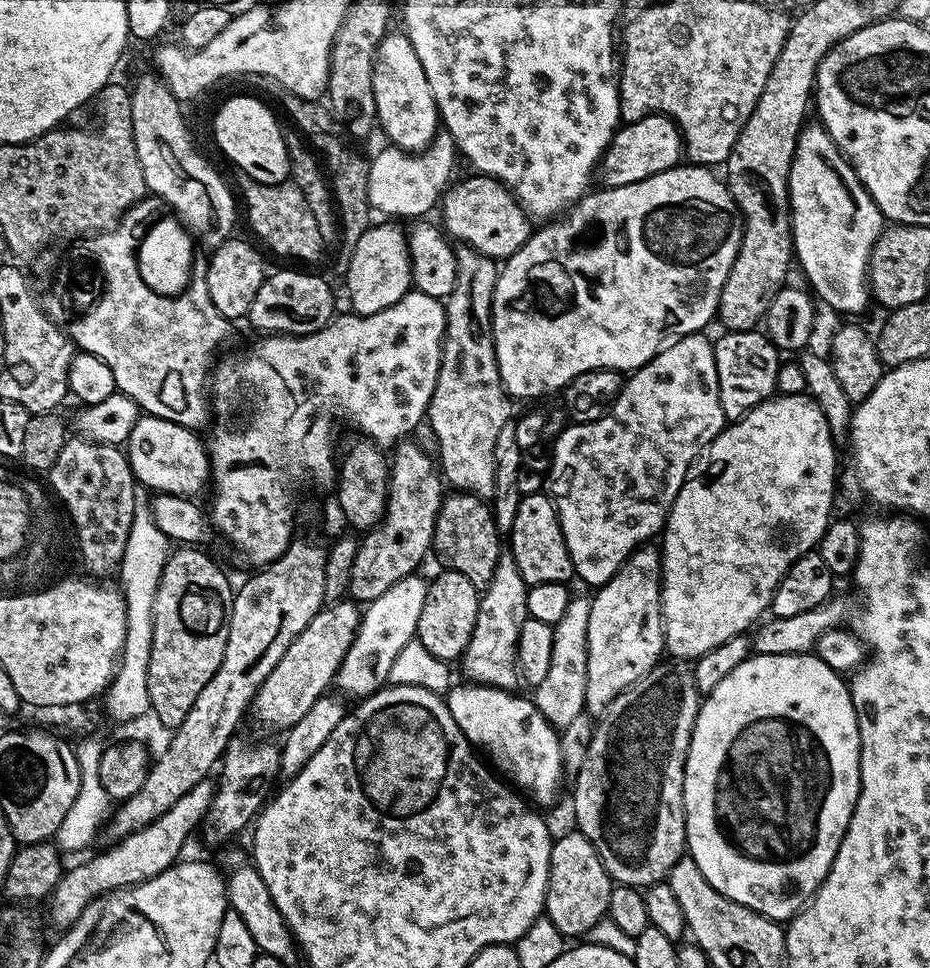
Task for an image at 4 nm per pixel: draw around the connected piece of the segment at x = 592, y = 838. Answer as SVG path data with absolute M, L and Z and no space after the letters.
M661 662L651 668L636 684L631 684L625 692L618 694L604 709L603 719L616 720L612 728L608 724L600 724L592 736L592 752L584 752L584 761L580 763L580 771L575 773L576 789L572 792L572 808L576 811L575 827L594 846L598 858L604 864L604 869L616 884L626 884L637 890L649 884L659 884L667 877L668 871L680 861L686 852L686 837L684 834L684 760L688 757L688 744L692 741L692 727L696 716L700 713L702 694L696 688L695 671L684 662Z

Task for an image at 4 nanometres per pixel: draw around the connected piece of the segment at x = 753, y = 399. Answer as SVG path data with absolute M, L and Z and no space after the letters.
M725 331L724 336L715 337L714 351L716 353L716 369L718 370L718 386L720 387L720 405L725 417L735 422L751 408L758 407L762 401L769 399L776 392L776 375L782 360L778 358L778 349L763 331L751 332Z

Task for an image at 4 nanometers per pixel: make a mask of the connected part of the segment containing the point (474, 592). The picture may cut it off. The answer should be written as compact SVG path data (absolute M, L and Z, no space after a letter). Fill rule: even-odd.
M451 570L441 571L441 576L429 583L426 602L418 618L415 639L419 640L434 658L445 662L459 661L472 641L475 619L478 618L481 593L462 574Z

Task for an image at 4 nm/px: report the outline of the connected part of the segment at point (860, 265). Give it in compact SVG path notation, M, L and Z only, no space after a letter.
M812 122L801 128L800 136L796 139L796 152L792 155L792 165L788 167L788 207L792 218L794 260L797 265L800 263L800 268L808 279L807 287L817 297L820 295L836 312L862 311L868 300L870 304L872 247L884 231L886 221L844 153L819 123Z

